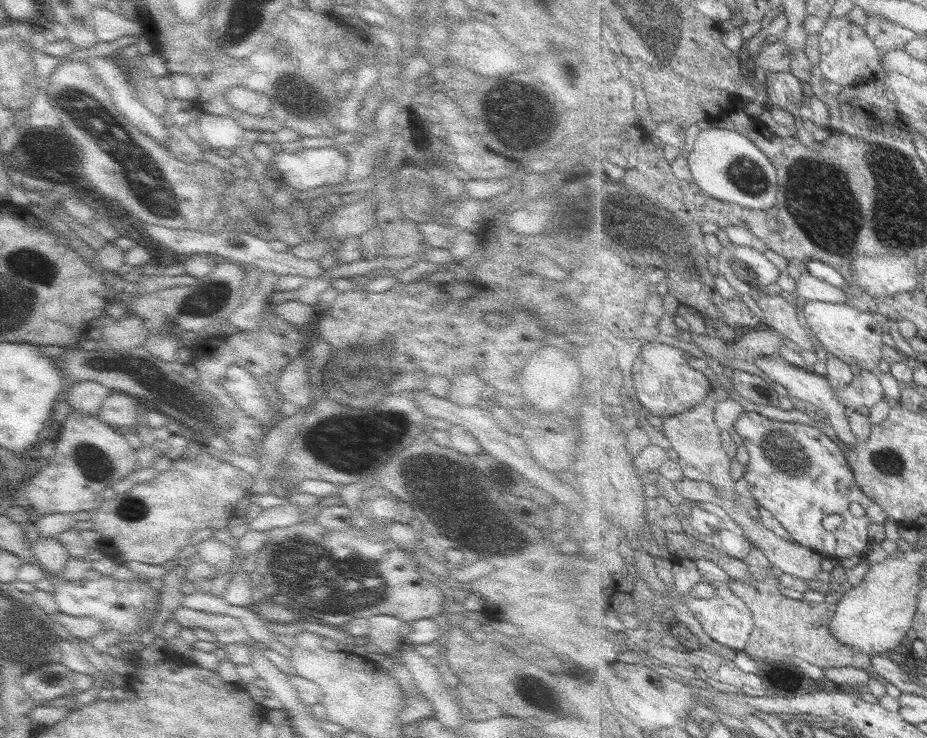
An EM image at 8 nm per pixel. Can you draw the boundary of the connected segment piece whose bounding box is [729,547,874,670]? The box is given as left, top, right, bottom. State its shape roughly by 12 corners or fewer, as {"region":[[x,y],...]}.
{"region":[[755,547],[752,582],[731,579],[755,616],[745,651],[768,667],[874,666],[832,631],[839,603],[780,592]]}

